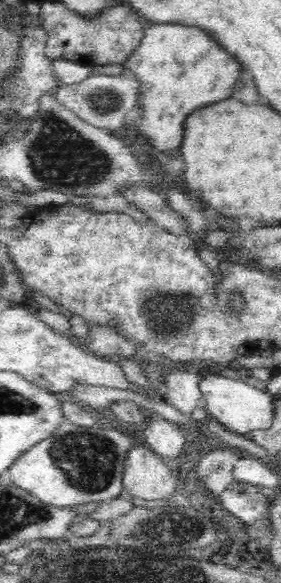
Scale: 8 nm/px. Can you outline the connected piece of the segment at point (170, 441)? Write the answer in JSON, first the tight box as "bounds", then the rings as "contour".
{"bounds":[145,419,186,463],"contour":[[[167,419],[147,420],[145,424],[145,438],[149,448],[163,460],[173,463],[181,454],[186,441],[179,427]]]}

